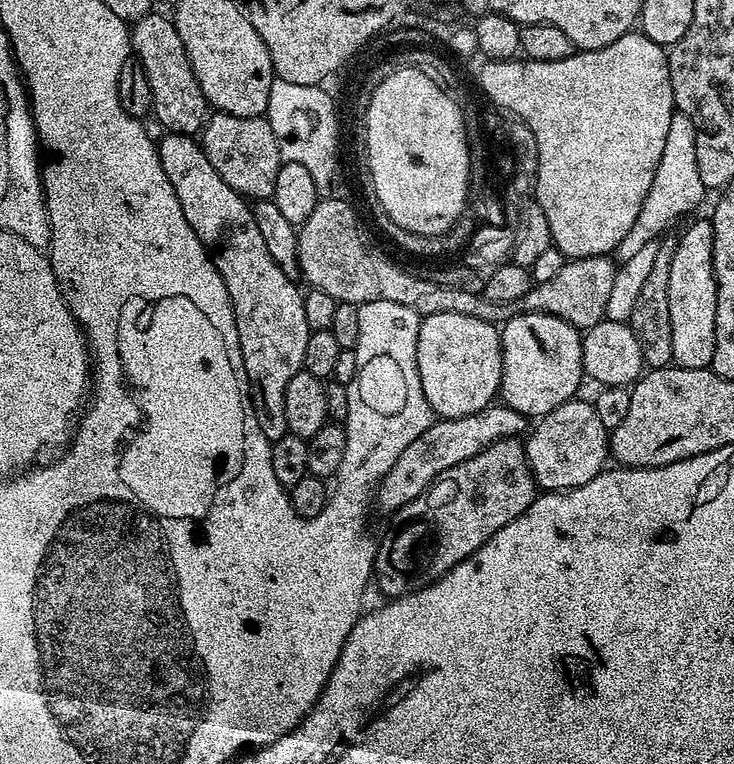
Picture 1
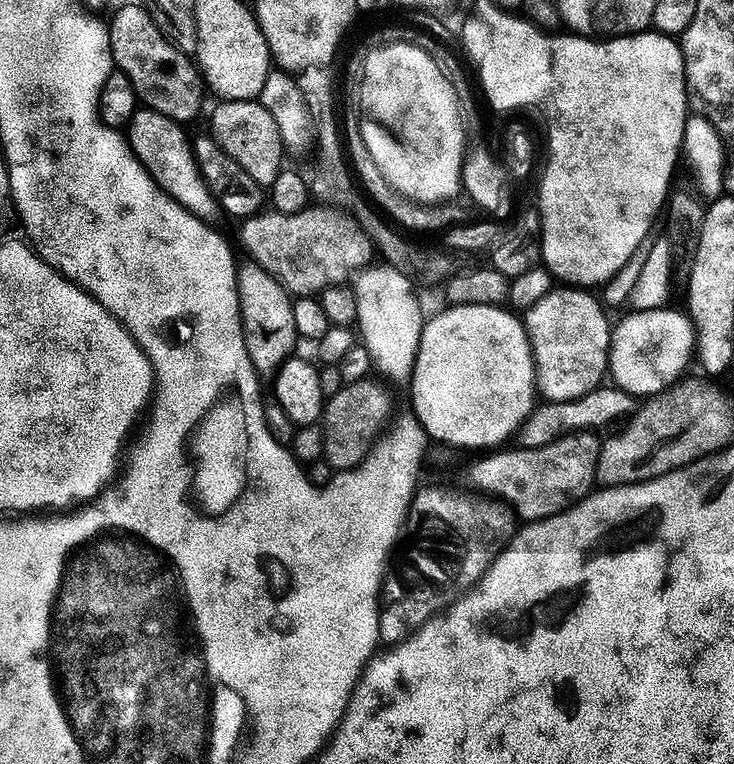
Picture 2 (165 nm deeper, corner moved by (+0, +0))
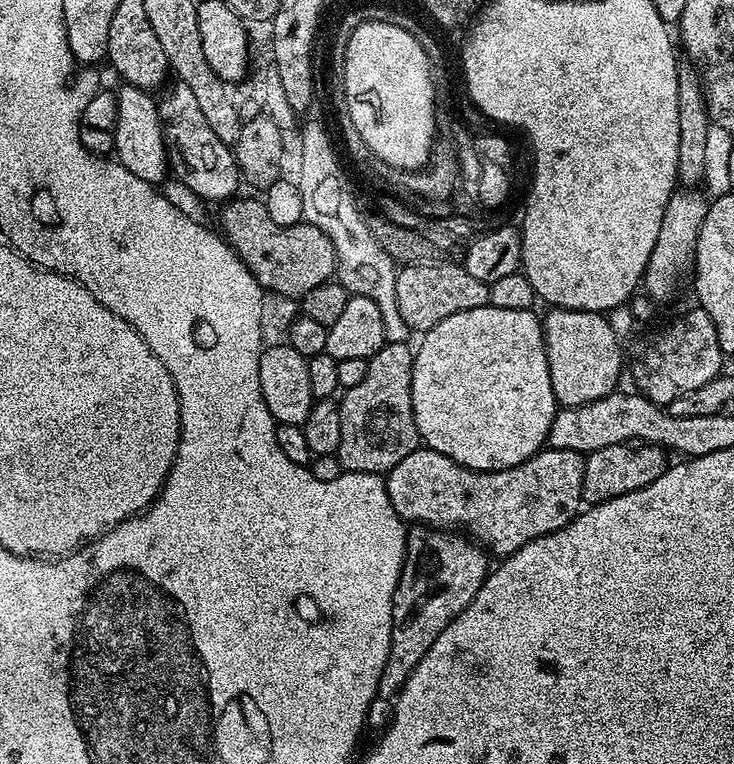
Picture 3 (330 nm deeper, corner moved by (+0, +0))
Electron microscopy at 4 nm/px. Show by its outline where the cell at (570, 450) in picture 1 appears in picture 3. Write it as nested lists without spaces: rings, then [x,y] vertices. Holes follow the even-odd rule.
[[[421,446],[406,454],[406,458],[398,462],[398,466],[388,471],[386,483],[390,502],[401,520],[405,522],[413,520],[411,522],[413,525],[432,525],[440,530],[460,530],[465,524],[469,528],[467,531],[481,545],[486,546],[493,557],[503,558],[514,554],[534,538],[545,536],[548,532],[557,532],[578,515],[582,508],[584,462],[585,457],[574,450],[545,447],[526,462],[513,468],[503,468],[497,472],[475,472],[473,468],[454,462],[454,458],[446,454]]]

